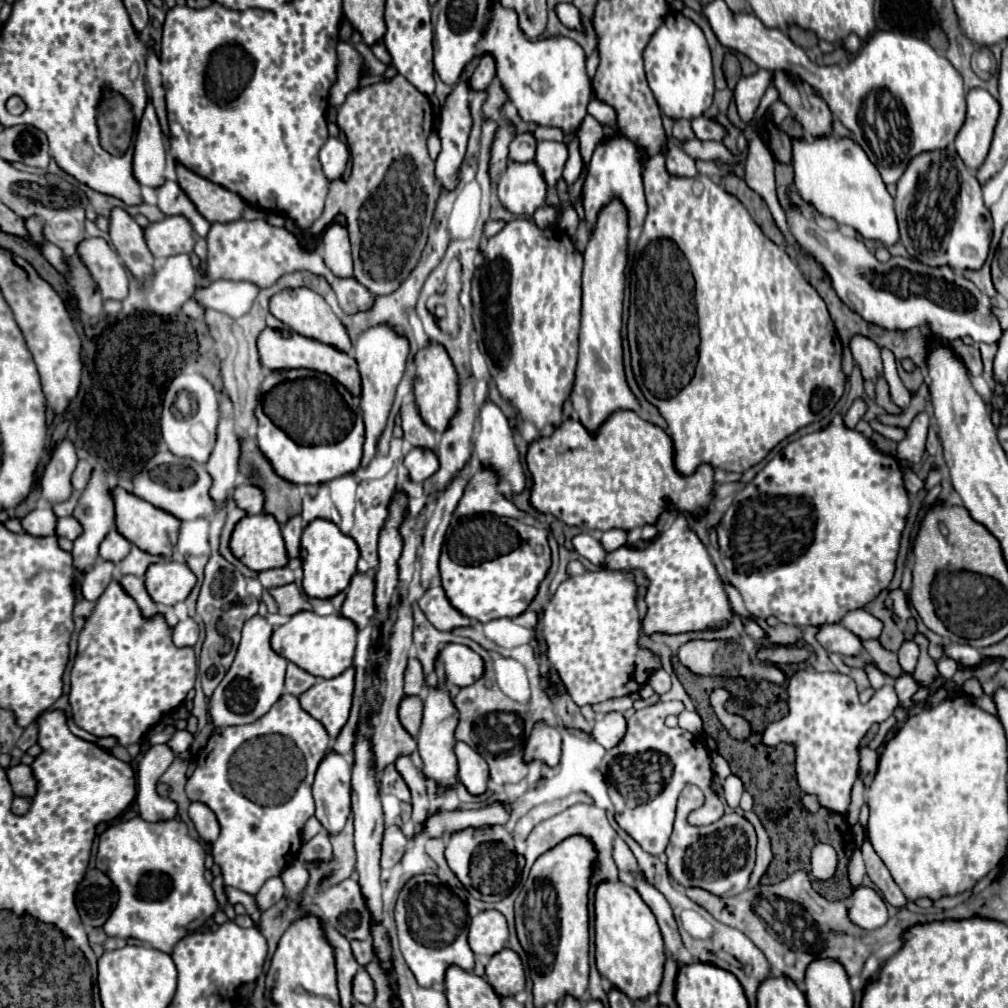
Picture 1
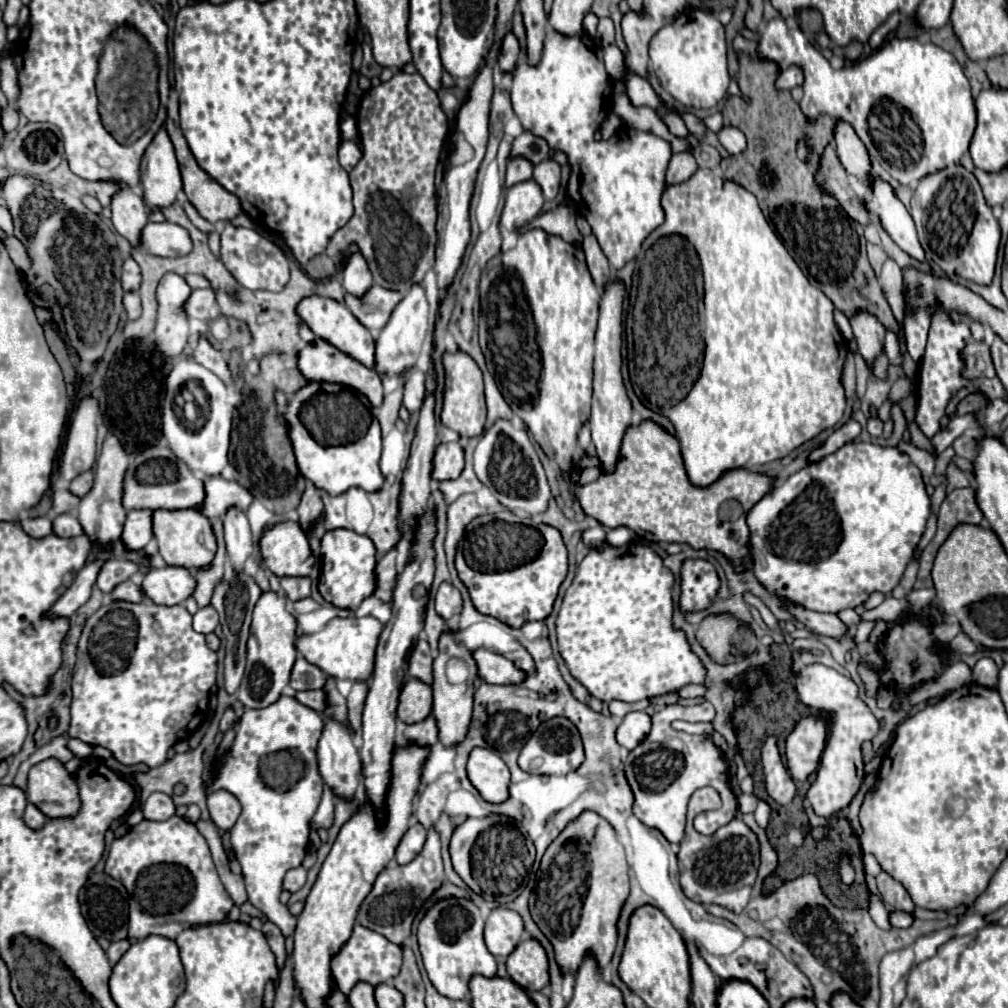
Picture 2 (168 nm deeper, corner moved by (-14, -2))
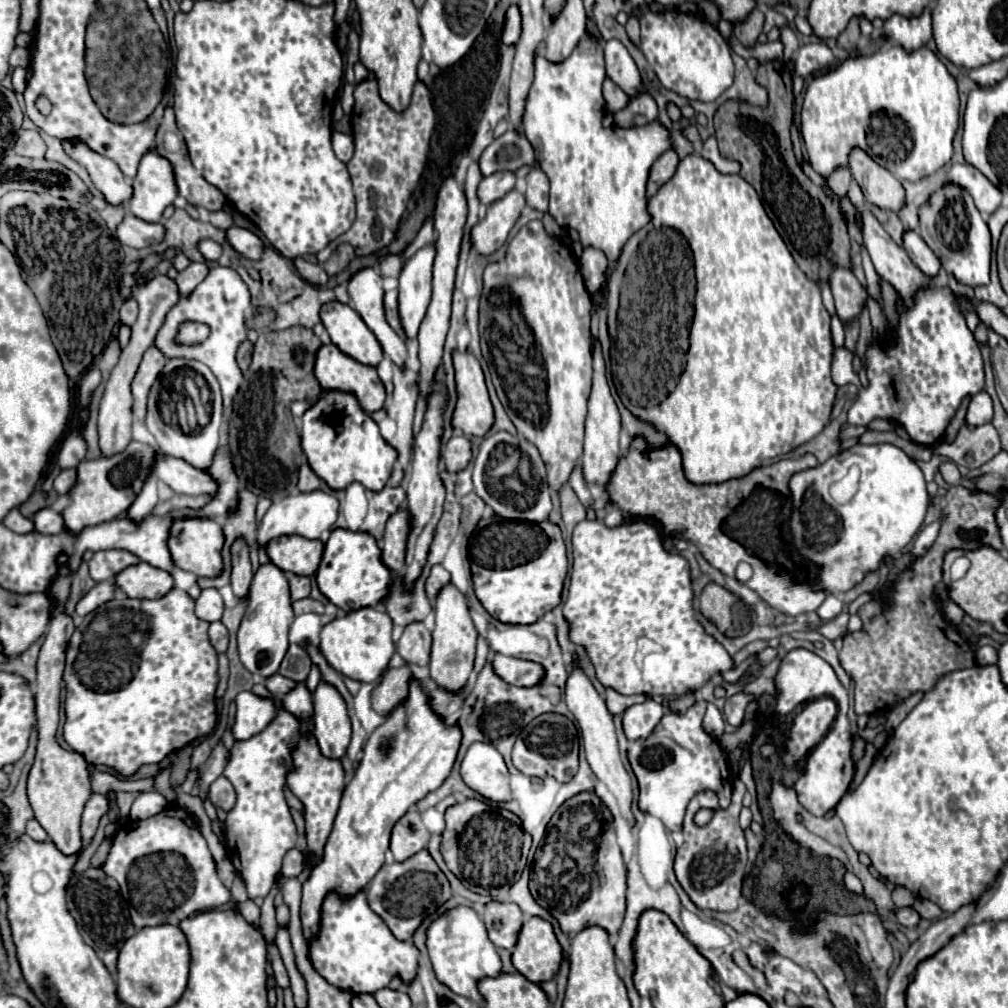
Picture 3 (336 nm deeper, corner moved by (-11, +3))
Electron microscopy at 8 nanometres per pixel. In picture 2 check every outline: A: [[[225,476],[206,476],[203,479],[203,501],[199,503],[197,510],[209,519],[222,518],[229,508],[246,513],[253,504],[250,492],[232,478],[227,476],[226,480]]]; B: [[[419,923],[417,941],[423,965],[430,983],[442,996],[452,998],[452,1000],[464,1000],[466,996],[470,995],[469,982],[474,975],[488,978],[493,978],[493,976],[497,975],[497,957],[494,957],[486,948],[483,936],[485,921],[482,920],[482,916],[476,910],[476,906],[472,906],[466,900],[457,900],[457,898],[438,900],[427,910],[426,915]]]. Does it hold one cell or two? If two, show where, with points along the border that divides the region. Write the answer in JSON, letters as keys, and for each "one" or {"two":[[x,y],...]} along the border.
{"A":"one","B":"one"}

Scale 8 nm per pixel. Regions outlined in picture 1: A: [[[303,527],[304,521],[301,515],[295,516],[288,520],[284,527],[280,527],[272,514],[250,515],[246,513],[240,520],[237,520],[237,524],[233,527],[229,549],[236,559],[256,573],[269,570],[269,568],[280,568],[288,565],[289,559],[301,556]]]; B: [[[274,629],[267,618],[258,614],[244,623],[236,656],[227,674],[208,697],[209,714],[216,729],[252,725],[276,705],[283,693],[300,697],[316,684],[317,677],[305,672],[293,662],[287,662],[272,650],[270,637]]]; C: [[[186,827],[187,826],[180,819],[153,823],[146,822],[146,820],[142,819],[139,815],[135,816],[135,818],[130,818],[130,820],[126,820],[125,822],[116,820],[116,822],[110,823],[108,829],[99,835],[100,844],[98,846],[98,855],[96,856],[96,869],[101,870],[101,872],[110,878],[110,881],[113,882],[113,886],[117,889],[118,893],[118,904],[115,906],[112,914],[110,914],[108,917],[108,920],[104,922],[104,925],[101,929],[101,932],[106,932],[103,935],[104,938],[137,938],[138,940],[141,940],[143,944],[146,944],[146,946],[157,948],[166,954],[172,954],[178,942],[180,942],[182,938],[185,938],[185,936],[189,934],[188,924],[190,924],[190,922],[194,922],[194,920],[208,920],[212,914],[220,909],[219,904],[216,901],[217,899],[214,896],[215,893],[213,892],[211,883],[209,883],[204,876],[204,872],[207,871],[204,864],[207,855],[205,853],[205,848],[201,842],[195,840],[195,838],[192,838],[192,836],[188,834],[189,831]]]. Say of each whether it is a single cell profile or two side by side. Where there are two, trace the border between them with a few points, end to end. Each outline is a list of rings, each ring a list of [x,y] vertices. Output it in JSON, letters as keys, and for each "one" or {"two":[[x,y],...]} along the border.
{"A":{"two":[[281,527],[281,536],[288,559]]},"B":{"two":[[287,662],[284,674],[285,692]]},"C":"one"}

